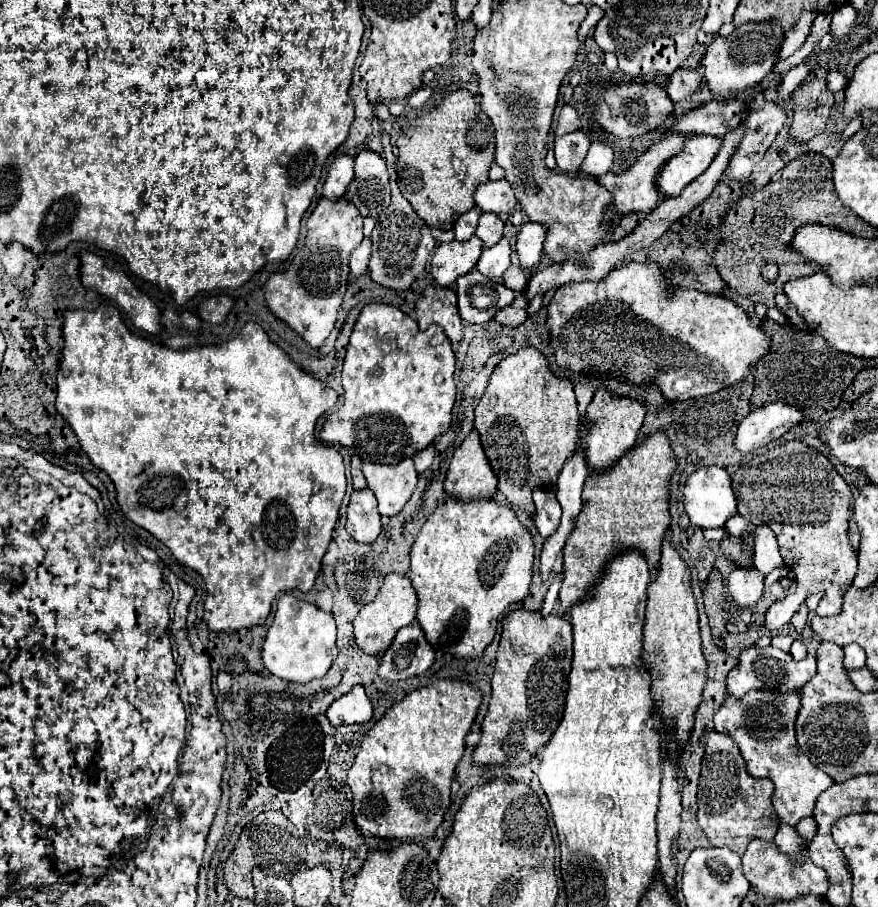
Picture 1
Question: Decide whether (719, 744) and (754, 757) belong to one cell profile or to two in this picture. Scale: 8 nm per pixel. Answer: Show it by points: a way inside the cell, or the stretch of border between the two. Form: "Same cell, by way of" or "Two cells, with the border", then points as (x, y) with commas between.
Two cells, with the border (715, 731), (725, 734), (734, 740), (746, 763), (747, 771), (754, 778), (768, 779), (774, 783), (775, 790), (771, 801), (779, 821)

